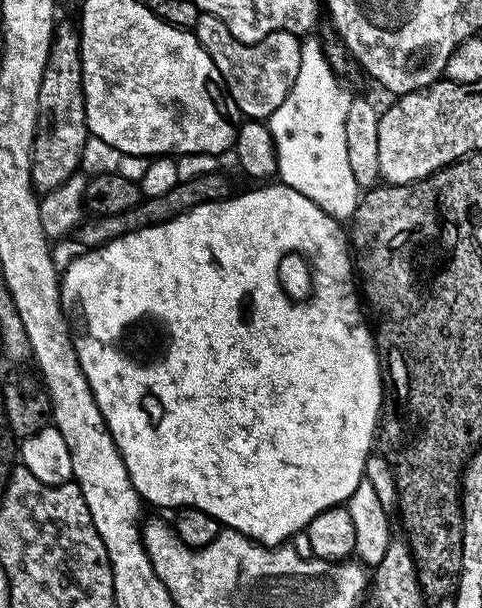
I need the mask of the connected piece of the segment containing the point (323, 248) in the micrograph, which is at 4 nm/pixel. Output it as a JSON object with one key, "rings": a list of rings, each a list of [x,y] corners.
{"rings":[[[274,183],[263,184],[262,186],[266,185],[263,189],[250,189],[239,197],[234,195],[225,201],[213,201],[200,207],[192,207],[192,211],[184,215],[176,215],[164,223],[149,225],[140,231],[125,233],[120,239],[112,239],[107,245],[99,245],[97,249],[83,252],[83,257],[76,258],[67,269],[61,270],[60,290],[62,307],[72,326],[74,350],[80,363],[80,371],[84,373],[84,379],[88,381],[88,387],[96,399],[96,407],[100,407],[100,415],[104,415],[104,423],[124,459],[124,467],[132,479],[132,487],[136,487],[138,496],[147,506],[159,505],[167,511],[180,509],[184,505],[208,511],[208,515],[217,519],[219,526],[243,533],[260,545],[272,546],[289,542],[293,534],[305,530],[306,525],[312,523],[316,515],[320,515],[320,511],[331,509],[333,505],[345,506],[350,500],[352,491],[356,491],[358,484],[364,480],[366,460],[372,456],[372,450],[375,448],[378,417],[382,414],[382,363],[375,334],[370,334],[370,329],[366,326],[366,317],[362,314],[363,302],[360,300],[360,289],[356,284],[356,266],[352,260],[352,246],[348,240],[347,230],[335,217],[328,216],[323,209],[316,207],[312,199],[300,195],[300,191],[281,183],[270,184]]]}

